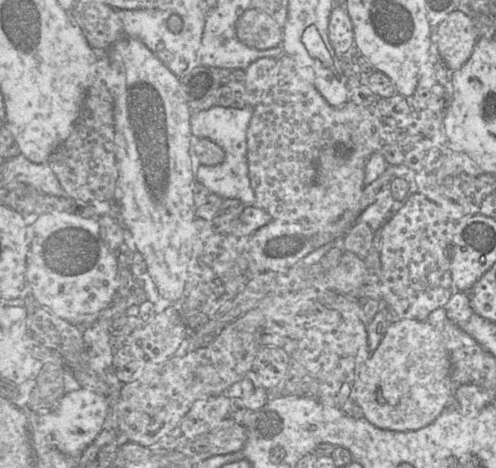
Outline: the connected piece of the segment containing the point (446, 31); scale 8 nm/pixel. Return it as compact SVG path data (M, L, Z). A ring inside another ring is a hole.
M453 11L437 26L437 50L445 66L455 71L470 58L479 25L469 11Z

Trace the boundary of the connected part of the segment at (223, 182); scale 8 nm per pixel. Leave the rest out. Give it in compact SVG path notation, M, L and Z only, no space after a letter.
M218 104L207 109L193 112L190 118L191 133L197 138L208 138L219 145L224 153L224 160L217 165L201 164L196 172L196 180L203 184L210 193L223 199L238 199L245 206L257 205L256 196L251 187L247 159L247 129L253 115L253 108L223 107Z

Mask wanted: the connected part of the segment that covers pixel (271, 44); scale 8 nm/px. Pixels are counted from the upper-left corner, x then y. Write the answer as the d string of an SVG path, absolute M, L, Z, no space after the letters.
M256 8L247 9L236 23L237 38L246 46L258 50L281 47L282 28L266 12Z

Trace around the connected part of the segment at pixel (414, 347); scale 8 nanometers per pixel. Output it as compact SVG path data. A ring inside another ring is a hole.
M397 319L389 327L378 347L369 353L356 388L356 402L364 417L374 426L390 431L413 431L431 424L453 397L450 356L440 332L426 320Z

